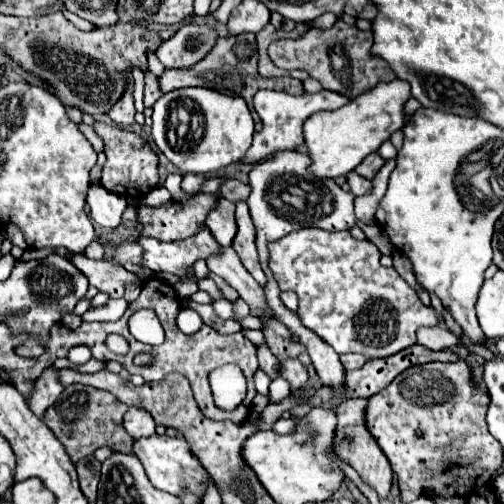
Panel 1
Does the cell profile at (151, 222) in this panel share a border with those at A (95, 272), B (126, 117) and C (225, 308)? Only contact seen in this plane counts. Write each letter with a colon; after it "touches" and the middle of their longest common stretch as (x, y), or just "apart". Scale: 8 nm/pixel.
A: apart
B: apart
C: apart

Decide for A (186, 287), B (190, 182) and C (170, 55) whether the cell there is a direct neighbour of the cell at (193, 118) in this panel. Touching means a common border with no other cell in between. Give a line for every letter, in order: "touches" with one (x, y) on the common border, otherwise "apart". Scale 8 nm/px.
A: apart
B: touches (195, 173)
C: apart

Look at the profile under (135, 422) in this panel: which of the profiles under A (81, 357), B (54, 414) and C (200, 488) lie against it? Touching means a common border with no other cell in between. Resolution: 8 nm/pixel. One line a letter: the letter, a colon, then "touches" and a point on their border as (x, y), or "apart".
A: apart
B: touches (123, 426)
C: touches (144, 437)

